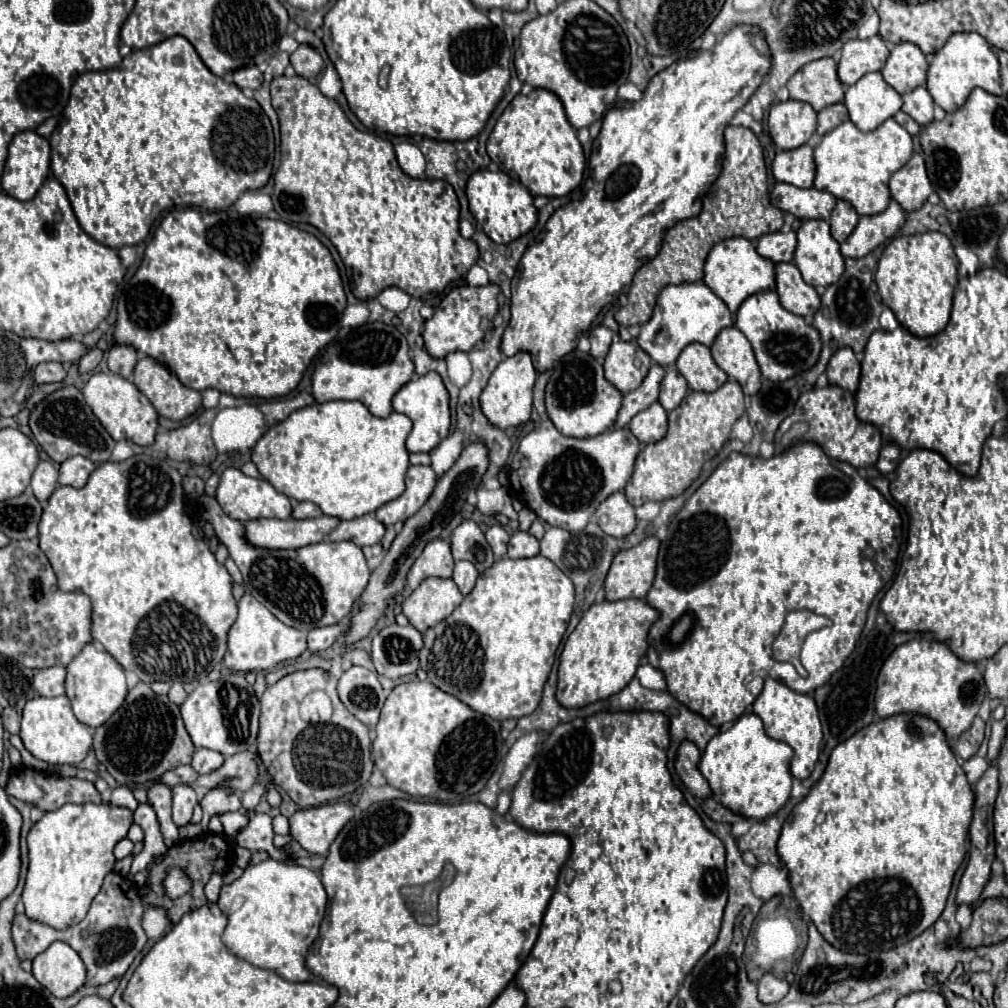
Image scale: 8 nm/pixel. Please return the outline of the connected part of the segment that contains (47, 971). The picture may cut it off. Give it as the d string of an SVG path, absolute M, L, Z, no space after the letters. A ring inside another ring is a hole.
M52 943L32 961L32 975L54 997L70 997L84 985L86 967L68 943Z

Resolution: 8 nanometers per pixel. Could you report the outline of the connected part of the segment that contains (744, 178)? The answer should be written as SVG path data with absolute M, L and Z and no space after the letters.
M728 125L724 131L724 141L726 141L726 153L724 153L722 173L714 181L714 187L710 187L710 191L702 198L700 215L694 219L676 223L664 235L662 249L658 251L658 255L650 263L646 263L646 267L638 269L628 293L630 305L622 307L616 313L616 321L620 325L628 327L646 323L652 317L656 297L662 287L678 285L684 281L688 283L702 281L706 257L718 241L724 241L730 237L746 237L752 241L766 233L782 229L784 213L778 207L770 205L768 173L764 163L764 151L760 147L758 137L748 127Z

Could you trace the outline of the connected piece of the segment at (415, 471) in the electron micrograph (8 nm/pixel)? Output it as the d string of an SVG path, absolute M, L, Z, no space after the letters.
M412 465L406 473L406 491L386 505L378 507L376 517L384 525L394 525L398 521L406 521L412 517L430 497L430 493L436 487L436 475L432 467L424 465Z

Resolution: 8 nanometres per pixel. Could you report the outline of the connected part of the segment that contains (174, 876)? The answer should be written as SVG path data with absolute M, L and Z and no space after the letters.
M170 871L170 875L166 875L164 887L170 897L180 897L190 891L192 883L190 883L190 879L186 879L186 875L182 875L182 871Z

